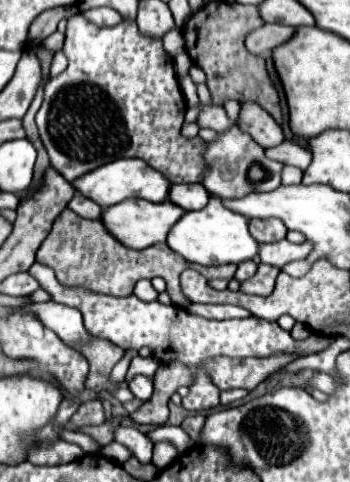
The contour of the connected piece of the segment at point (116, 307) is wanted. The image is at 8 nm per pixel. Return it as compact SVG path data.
M35 262L29 268L29 272L41 284L41 288L51 294L53 302L73 306L83 314L83 324L89 334L109 340L123 350L127 348L139 350L143 346L149 346L153 348L153 356L159 358L161 362L181 362L187 368L191 368L195 382L189 388L189 394L183 398L183 408L193 410L193 412L219 406L219 390L215 388L215 384L211 384L211 378L199 368L199 364L205 358L211 358L211 356L267 358L267 356L289 354L289 352L295 356L309 356L329 346L327 336L311 334L305 340L295 340L277 322L261 320L255 316L235 318L235 320L207 320L201 316L193 316L185 308L179 308L179 306L165 306L161 302L143 302L133 294L125 298L115 298L107 294L95 294L79 286L69 288L57 282L55 272L49 266L39 264L39 262Z

